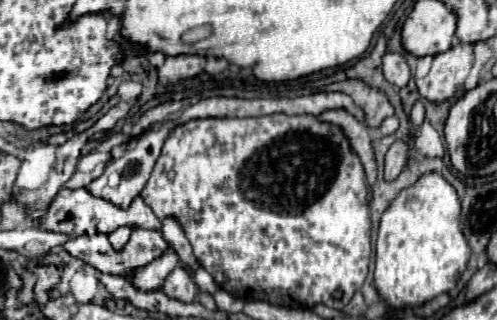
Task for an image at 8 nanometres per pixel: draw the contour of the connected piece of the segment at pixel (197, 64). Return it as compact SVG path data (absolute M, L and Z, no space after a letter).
M180 54L180 56L166 56L162 68L158 68L160 84L176 82L178 78L192 78L204 70L206 58L198 54Z

